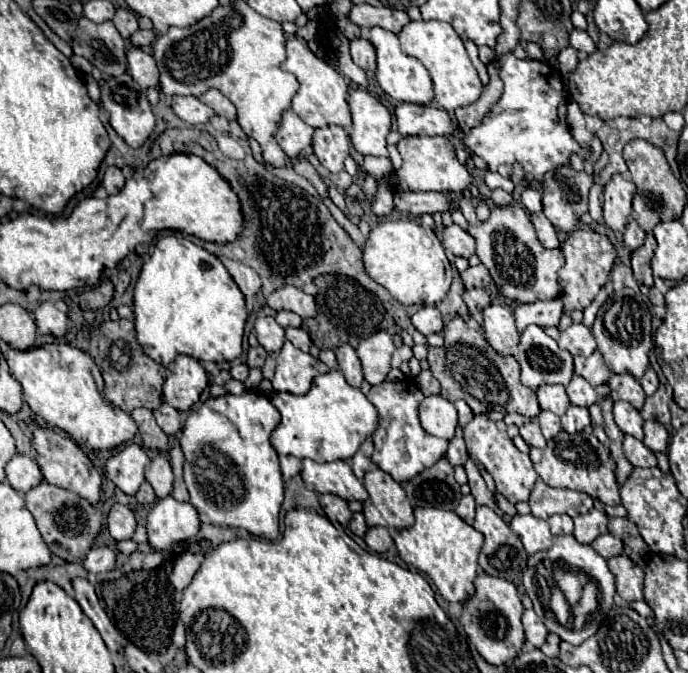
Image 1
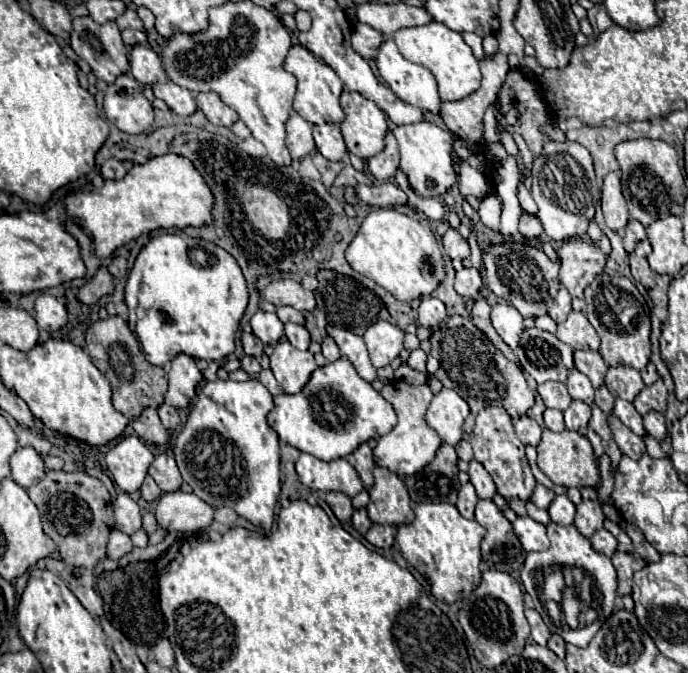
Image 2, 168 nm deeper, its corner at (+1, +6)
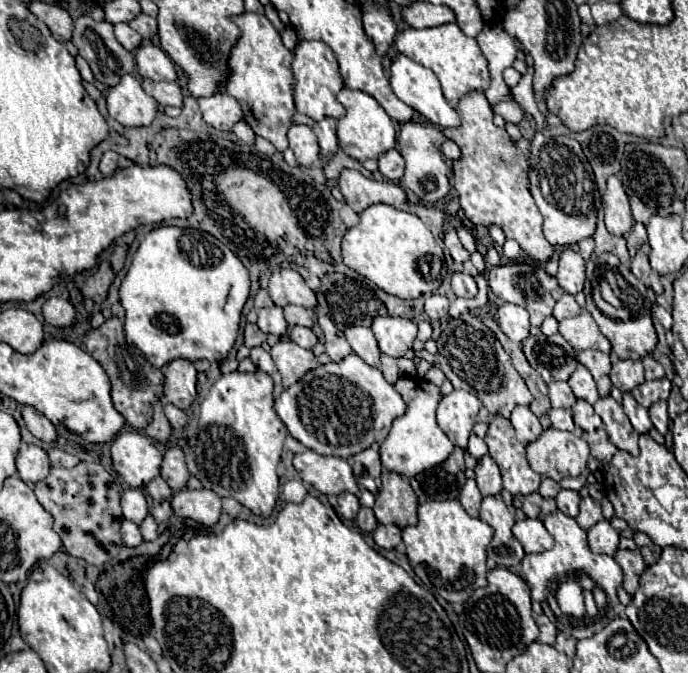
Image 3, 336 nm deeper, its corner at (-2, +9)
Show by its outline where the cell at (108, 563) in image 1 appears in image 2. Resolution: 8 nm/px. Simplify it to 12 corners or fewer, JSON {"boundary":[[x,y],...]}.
{"boundary":[[120,531],[110,533],[106,557],[118,561],[132,551],[132,541]]}

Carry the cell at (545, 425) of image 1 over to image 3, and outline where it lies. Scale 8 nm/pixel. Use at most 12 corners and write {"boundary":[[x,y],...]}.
{"boundary":[[551,410],[553,428],[575,430],[569,410]]}

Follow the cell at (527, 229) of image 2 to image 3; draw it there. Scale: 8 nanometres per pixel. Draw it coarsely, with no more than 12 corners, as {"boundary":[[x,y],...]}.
{"boundary":[[461,98],[453,188],[475,226],[501,226],[525,256],[555,248],[529,194],[529,140]]}

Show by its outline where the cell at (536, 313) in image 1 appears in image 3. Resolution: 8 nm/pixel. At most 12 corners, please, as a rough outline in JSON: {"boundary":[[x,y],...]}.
{"boundary":[[563,294],[553,308],[555,320],[581,314],[571,294]]}

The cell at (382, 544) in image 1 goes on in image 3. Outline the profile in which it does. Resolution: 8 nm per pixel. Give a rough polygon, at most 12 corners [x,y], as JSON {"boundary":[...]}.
{"boundary":[[379,524],[373,532],[377,546],[393,550],[401,542],[401,530]]}

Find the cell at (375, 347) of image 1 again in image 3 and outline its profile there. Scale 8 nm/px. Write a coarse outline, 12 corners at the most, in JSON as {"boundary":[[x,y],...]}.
{"boundary":[[399,316],[373,318],[373,334],[383,354],[405,356],[417,324]]}

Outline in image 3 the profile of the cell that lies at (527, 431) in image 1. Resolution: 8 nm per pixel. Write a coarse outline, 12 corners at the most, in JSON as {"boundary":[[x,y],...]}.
{"boundary":[[515,406],[511,424],[519,442],[529,444],[543,432],[527,406]]}

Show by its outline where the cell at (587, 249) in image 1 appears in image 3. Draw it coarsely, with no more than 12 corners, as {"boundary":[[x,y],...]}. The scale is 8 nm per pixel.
{"boundary":[[565,248],[559,256],[557,282],[567,294],[585,284],[585,260]]}

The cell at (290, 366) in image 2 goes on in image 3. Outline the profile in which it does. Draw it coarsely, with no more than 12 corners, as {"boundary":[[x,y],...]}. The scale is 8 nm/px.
{"boundary":[[287,336],[271,348],[271,358],[293,386],[305,372],[317,368],[313,352]]}

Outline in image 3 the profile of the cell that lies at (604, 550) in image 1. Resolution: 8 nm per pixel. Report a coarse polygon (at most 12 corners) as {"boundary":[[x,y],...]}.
{"boundary":[[607,520],[587,530],[593,552],[613,556],[619,534]]}

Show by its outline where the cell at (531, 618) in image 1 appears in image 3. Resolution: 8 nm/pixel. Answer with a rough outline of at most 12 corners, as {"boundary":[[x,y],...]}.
{"boundary":[[545,614],[537,616],[539,640],[555,644],[557,628]]}

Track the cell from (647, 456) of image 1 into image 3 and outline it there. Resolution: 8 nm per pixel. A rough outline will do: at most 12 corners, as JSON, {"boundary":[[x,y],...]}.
{"boundary":[[611,396],[593,404],[609,440],[631,456],[639,454],[639,434],[623,406]]}

